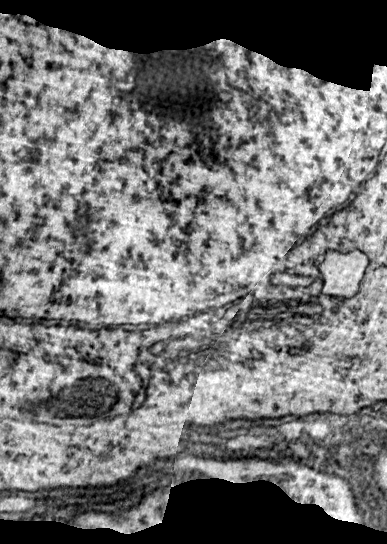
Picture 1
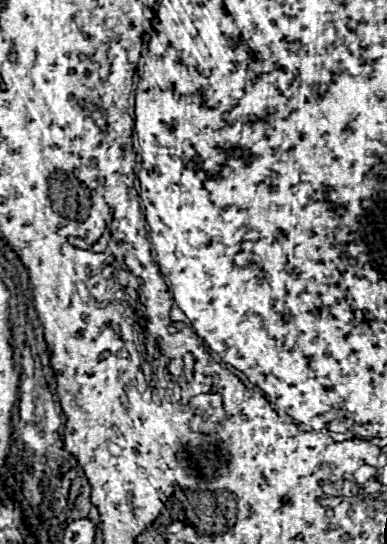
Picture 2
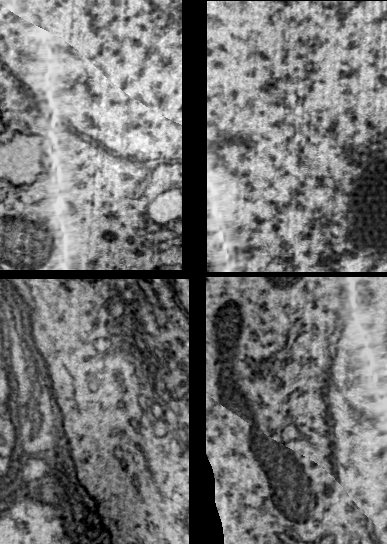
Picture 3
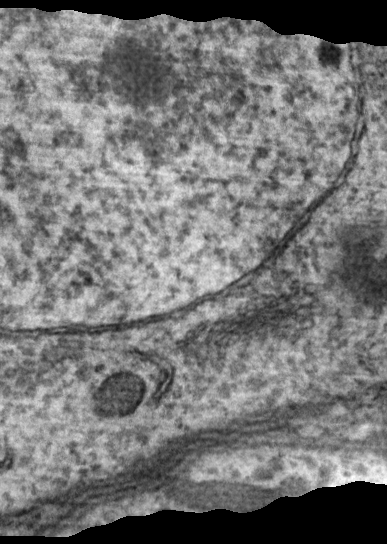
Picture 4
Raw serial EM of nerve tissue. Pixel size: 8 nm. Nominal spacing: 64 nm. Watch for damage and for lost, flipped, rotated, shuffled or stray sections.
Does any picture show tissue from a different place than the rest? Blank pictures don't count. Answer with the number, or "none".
none

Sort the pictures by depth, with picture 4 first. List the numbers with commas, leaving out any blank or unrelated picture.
4, 2, 1, 3

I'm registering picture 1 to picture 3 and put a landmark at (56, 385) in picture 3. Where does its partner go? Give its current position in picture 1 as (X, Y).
(259, 418)

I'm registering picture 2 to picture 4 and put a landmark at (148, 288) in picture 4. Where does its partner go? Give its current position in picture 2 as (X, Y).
(177, 227)

